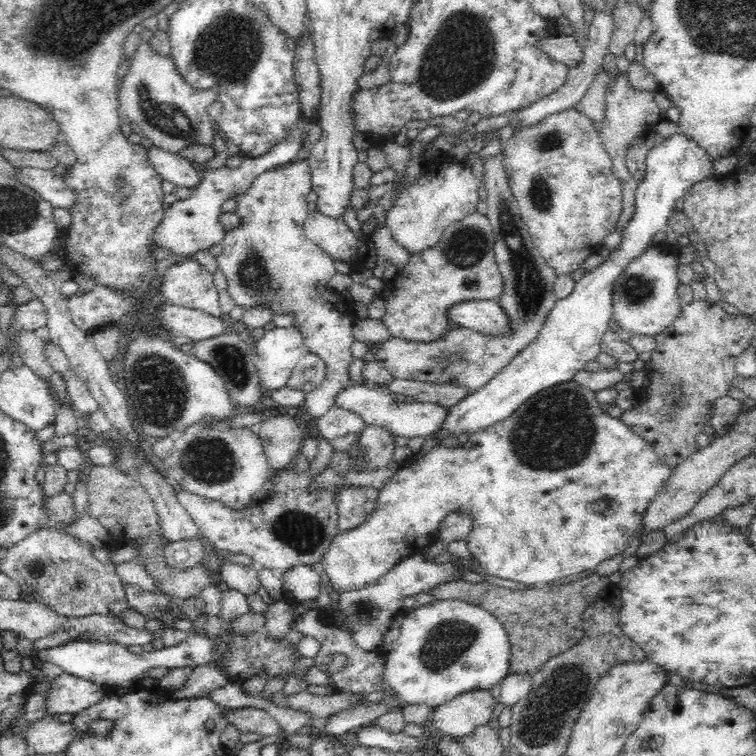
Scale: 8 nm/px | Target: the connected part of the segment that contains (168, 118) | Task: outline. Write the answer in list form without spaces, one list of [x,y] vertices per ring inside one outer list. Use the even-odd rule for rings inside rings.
[[[149,41],[140,42],[136,48],[136,54],[132,56],[130,70],[124,76],[119,87],[120,112],[130,123],[138,124],[142,132],[150,138],[152,145],[162,148],[169,153],[179,153],[188,144],[205,144],[210,146],[214,142],[215,125],[208,116],[208,107],[216,100],[216,96],[210,93],[196,93],[196,90],[178,73],[171,55],[162,56],[151,50]]]

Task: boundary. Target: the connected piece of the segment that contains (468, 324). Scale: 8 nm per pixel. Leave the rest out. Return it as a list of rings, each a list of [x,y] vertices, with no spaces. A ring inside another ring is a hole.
[[[469,300],[455,304],[447,310],[447,317],[462,328],[489,335],[503,335],[511,327],[497,300]]]

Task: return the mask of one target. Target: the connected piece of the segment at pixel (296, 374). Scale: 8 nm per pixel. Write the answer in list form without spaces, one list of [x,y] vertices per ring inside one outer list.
[[[304,353],[294,367],[285,386],[309,393],[325,379],[326,363],[316,353]]]

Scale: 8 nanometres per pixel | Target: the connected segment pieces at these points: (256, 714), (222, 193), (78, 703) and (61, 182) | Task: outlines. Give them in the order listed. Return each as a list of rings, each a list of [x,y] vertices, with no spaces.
[[[227,708],[226,719],[228,724],[236,726],[238,732],[256,732],[260,736],[274,736],[282,732],[278,722],[270,713],[260,708]]]
[[[302,114],[299,119],[289,128],[289,133],[276,146],[265,152],[258,158],[243,157],[242,164],[238,168],[221,167],[206,169],[198,183],[197,188],[191,191],[191,195],[184,200],[173,202],[164,212],[162,222],[156,225],[151,242],[158,249],[166,249],[174,256],[190,256],[206,250],[212,245],[222,242],[224,235],[228,232],[220,223],[222,203],[233,198],[234,195],[244,193],[249,189],[251,182],[266,170],[279,165],[290,163],[297,156],[302,144],[302,134],[309,133],[309,144],[313,144],[320,138],[320,126],[316,122],[306,121]]]
[[[64,672],[50,681],[46,710],[53,716],[76,714],[102,700],[110,685],[100,685]]]
[[[17,168],[16,179],[42,195],[54,208],[72,208],[76,193],[68,187],[59,169]]]

